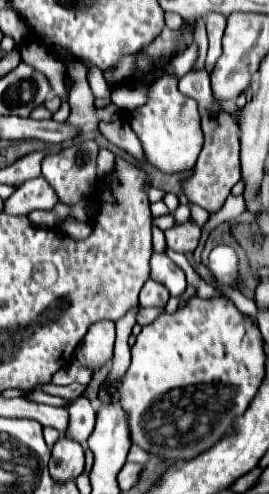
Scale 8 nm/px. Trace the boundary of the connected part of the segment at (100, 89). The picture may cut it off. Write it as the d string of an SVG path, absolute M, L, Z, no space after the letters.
M83 62L82 63L87 66L88 72L88 82L92 93L95 98L108 98L111 94L111 89L107 85L103 72L99 70L96 66L93 66L90 62Z

